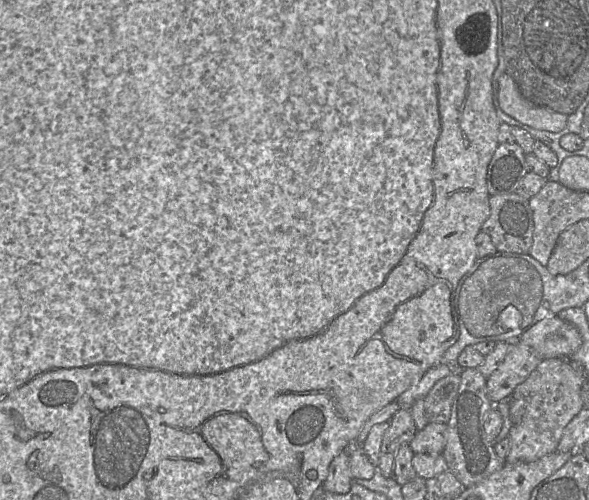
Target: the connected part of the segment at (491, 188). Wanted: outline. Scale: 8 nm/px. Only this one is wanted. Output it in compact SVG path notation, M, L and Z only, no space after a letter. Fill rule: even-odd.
M499 143L487 168L487 188L490 195L515 192L529 171L526 153L517 143Z

